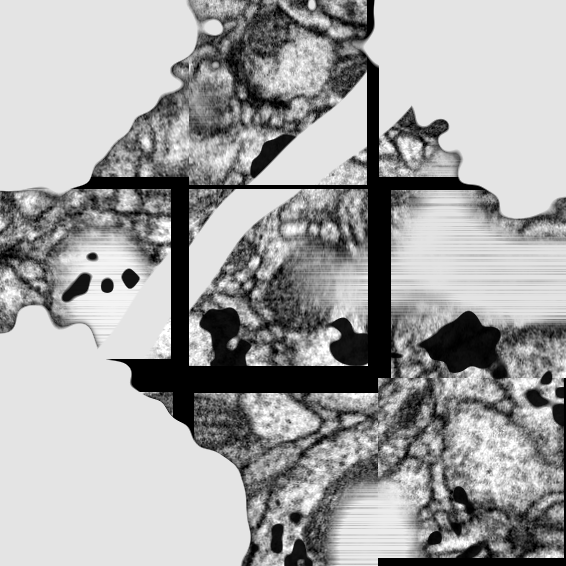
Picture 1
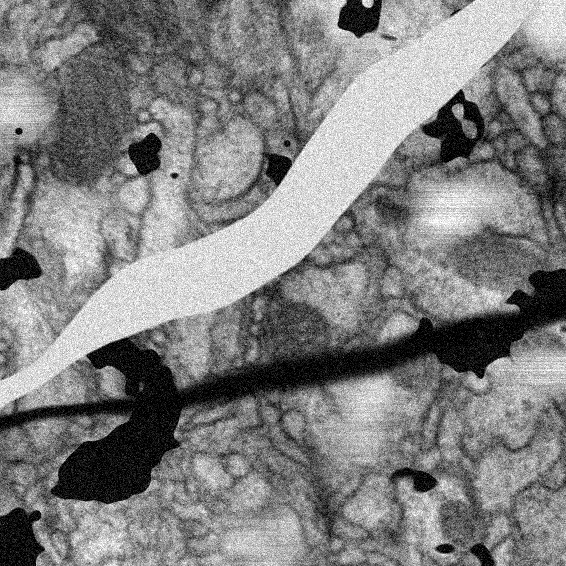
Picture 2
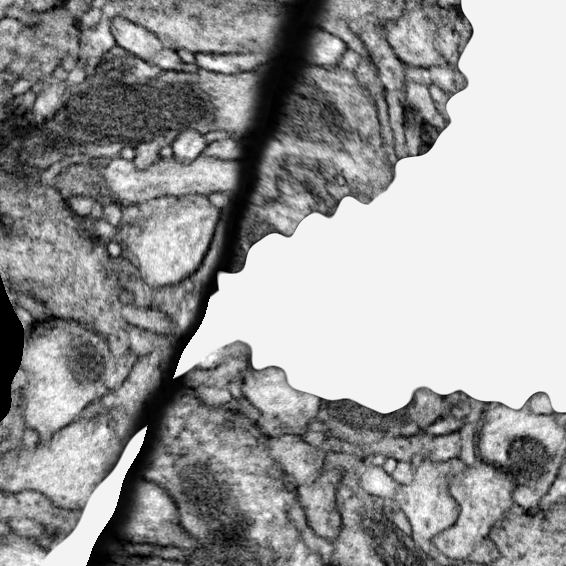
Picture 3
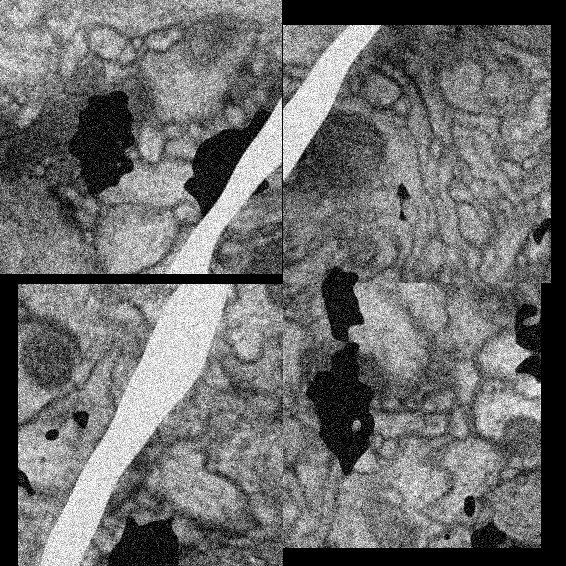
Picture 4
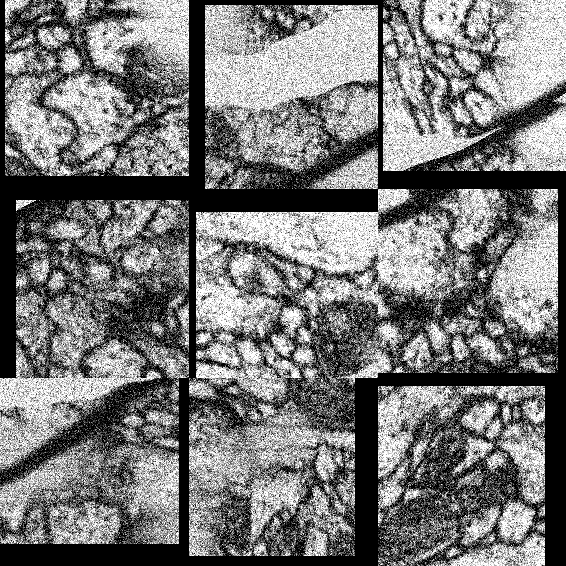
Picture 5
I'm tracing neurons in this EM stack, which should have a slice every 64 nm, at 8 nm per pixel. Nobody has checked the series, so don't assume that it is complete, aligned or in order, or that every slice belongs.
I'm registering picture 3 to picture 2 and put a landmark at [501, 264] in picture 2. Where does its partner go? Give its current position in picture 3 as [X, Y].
[212, 497]

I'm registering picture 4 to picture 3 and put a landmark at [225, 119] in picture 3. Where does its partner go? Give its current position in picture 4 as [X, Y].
[169, 106]

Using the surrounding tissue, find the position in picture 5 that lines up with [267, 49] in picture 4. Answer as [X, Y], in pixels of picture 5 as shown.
[320, 291]

